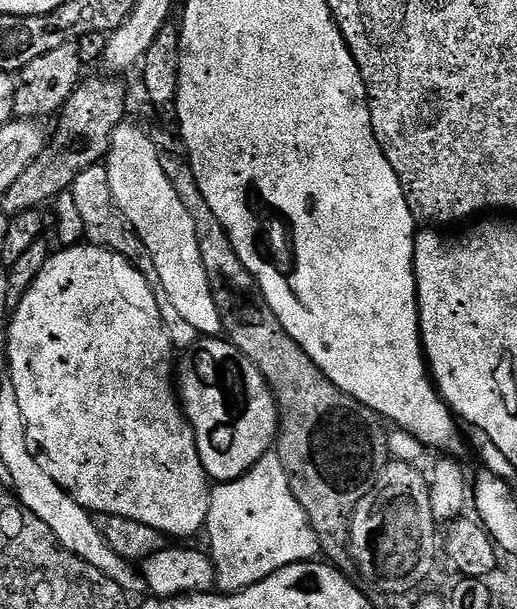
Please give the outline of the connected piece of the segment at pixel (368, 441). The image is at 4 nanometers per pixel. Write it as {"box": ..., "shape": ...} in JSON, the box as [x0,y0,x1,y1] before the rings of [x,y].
{"box":[149,127,375,565],"shape":[[[158,127],[155,131],[149,132],[150,140],[156,149],[160,169],[164,169],[164,177],[168,177],[168,181],[172,183],[172,189],[176,189],[176,197],[180,197],[180,205],[184,205],[188,217],[192,219],[192,226],[196,229],[200,257],[204,261],[204,269],[212,284],[214,304],[218,307],[222,318],[222,331],[228,342],[250,363],[256,365],[256,369],[270,387],[278,406],[278,434],[276,436],[278,460],[282,462],[282,468],[288,477],[292,493],[296,497],[296,501],[300,501],[317,542],[320,547],[326,550],[325,558],[334,565],[342,565],[342,562],[345,564],[348,559],[348,508],[352,503],[350,494],[354,490],[357,492],[367,482],[368,476],[375,466],[374,435],[370,432],[371,412],[367,411],[362,403],[356,401],[351,395],[345,395],[312,362],[308,353],[304,353],[302,346],[282,328],[270,306],[262,300],[258,282],[248,273],[248,269],[244,269],[240,257],[236,257],[220,221],[216,221],[212,209],[208,209],[208,201],[204,201],[204,197],[200,193],[200,185],[196,185],[196,177],[190,168],[190,159],[186,156],[186,146],[183,145],[181,138],[173,130],[171,131],[165,131],[164,128]]]}

